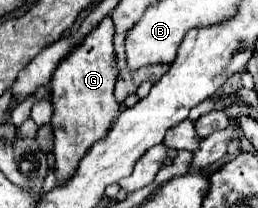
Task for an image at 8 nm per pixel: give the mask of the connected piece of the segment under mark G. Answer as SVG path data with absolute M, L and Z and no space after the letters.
M106 16L84 40L56 66L50 92L52 92L52 126L54 126L54 156L56 156L56 176L58 182L64 182L74 174L80 158L86 150L98 142L98 138L106 136L106 130L112 126L112 120L118 116L118 102L114 100L114 82L118 76L114 48L112 48L114 24L112 18Z

